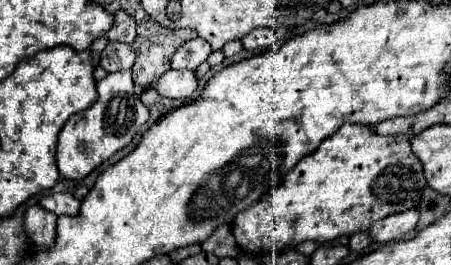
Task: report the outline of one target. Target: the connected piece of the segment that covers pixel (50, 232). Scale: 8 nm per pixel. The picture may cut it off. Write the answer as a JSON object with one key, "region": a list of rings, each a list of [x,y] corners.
{"region":[[[40,205],[28,207],[24,225],[26,225],[26,233],[28,233],[30,241],[38,249],[48,249],[48,247],[54,245],[54,241],[56,241],[56,221],[58,221],[58,217],[54,213],[48,213]]]}

